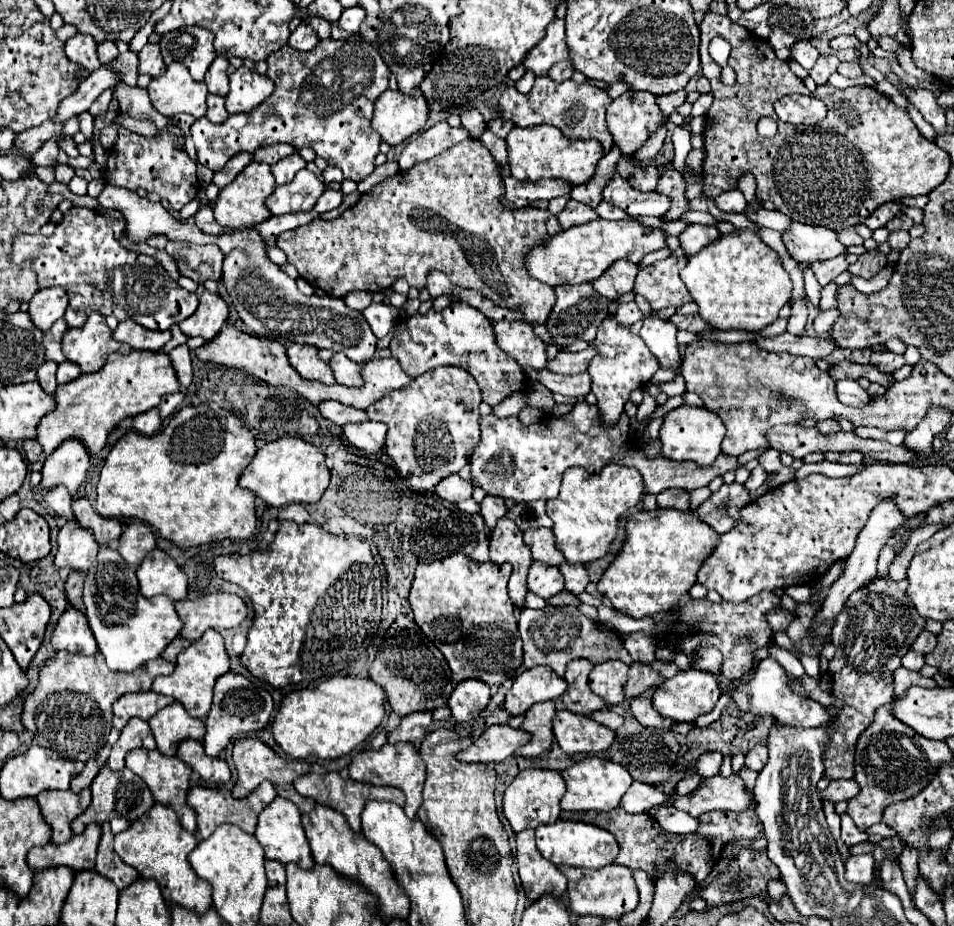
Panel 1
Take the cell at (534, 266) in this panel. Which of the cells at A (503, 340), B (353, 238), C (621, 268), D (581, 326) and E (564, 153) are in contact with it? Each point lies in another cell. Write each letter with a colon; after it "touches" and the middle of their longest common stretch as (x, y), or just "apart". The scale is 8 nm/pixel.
A: apart
B: touches (527, 267)
C: touches (613, 263)
D: touches (572, 284)
E: apart

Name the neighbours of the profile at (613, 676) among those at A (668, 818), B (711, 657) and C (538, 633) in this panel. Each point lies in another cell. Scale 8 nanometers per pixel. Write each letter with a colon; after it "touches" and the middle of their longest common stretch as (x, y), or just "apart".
A: apart
B: apart
C: touches (613, 659)

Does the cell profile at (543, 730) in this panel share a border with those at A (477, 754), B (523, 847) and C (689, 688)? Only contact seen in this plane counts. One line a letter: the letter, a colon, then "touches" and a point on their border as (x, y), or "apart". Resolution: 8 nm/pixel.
A: touches (526, 742)
B: apart
C: apart

